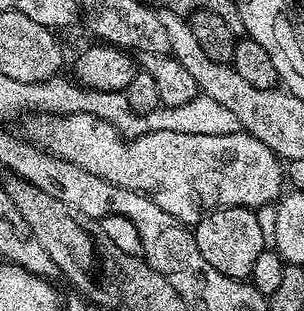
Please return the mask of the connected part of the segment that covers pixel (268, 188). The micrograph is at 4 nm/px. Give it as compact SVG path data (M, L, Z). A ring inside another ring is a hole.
M49 113L40 116L37 122L28 122L22 131L23 137L34 146L39 146L56 158L66 160L70 164L78 164L78 168L86 168L86 172L94 172L94 176L102 176L102 180L110 180L110 184L118 184L122 188L130 188L158 204L162 212L170 212L180 222L195 224L212 210L226 206L244 206L248 210L259 211L260 206L271 207L285 193L285 163L262 140L252 134L237 132L234 134L191 134L190 132L170 132L169 130L150 130L140 132L136 142L127 142L119 134L113 123L97 120L87 114Z

